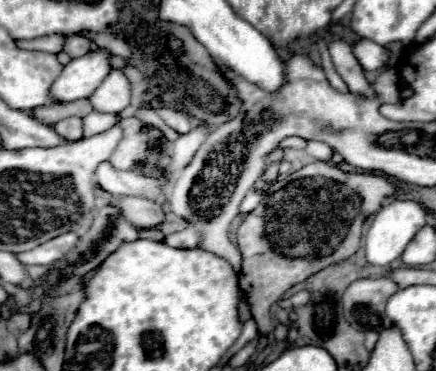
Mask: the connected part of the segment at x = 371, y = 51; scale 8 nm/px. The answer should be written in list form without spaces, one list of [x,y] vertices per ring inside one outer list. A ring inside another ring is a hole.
[[[366,38],[356,40],[352,46],[352,52],[364,70],[380,70],[388,58],[386,48],[382,48],[376,42],[370,42]]]

